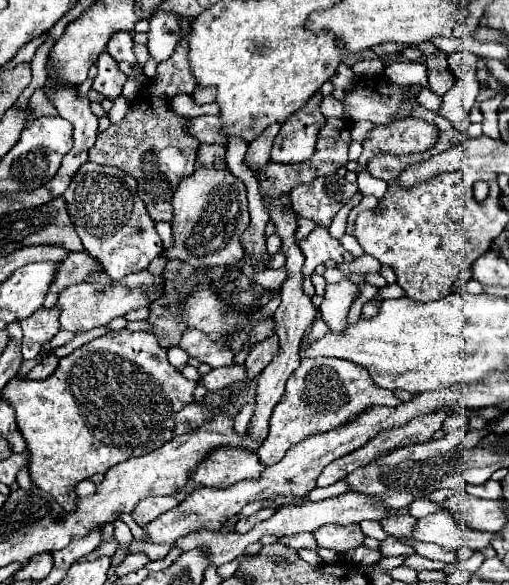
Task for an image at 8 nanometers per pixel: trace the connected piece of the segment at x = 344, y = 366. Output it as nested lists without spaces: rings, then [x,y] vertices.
[[[306,357],[302,359],[300,367],[290,375],[286,391],[272,411],[270,433],[262,443],[258,457],[264,465],[274,465],[298,441],[306,439],[312,433],[344,425],[348,419],[352,419],[354,415],[358,415],[360,411],[364,411],[368,405],[374,403],[392,407],[398,405],[400,399],[390,389],[374,385],[370,373],[352,361],[334,357]]]

